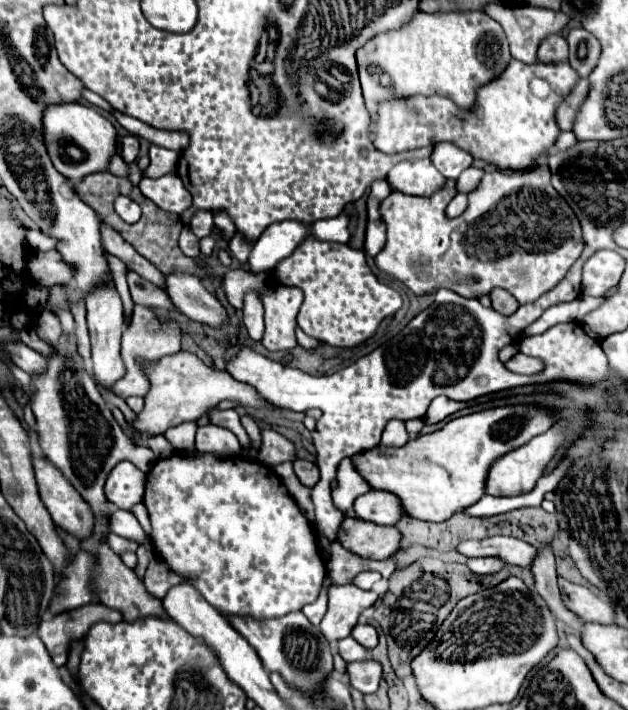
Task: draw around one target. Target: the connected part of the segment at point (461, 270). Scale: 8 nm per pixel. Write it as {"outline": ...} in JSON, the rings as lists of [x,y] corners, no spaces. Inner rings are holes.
{"outline":[[[537,163],[529,173],[521,175],[485,173],[479,189],[471,193],[465,213],[449,219],[445,215],[445,209],[455,195],[457,181],[447,179],[445,185],[433,193],[433,197],[411,196],[392,191],[381,203],[381,217],[387,225],[387,245],[375,257],[375,263],[385,273],[403,281],[415,295],[451,289],[461,297],[477,299],[481,295],[489,295],[495,287],[501,287],[507,289],[519,303],[531,303],[553,289],[583,251],[579,219],[549,183],[549,167],[545,163]]]}

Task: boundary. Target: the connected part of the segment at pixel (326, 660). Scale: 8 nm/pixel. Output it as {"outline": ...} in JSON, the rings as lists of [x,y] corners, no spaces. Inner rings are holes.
{"outline":[[[289,613],[277,619],[245,619],[239,615],[223,615],[241,633],[249,645],[257,651],[267,673],[279,673],[287,683],[297,685],[303,691],[319,689],[321,681],[333,673],[333,657],[329,643],[323,639],[321,631],[313,627],[305,615]]]}

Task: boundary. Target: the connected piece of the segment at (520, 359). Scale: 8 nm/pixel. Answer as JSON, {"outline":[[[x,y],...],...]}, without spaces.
{"outline":[[[515,355],[511,361],[505,363],[505,367],[509,367],[509,371],[513,371],[513,373],[537,375],[539,371],[543,371],[545,363],[541,359],[533,359],[533,357],[527,357],[527,355]]]}

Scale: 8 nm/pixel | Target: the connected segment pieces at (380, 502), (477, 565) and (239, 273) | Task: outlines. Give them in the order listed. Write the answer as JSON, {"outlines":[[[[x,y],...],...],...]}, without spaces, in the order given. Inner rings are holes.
{"outlines":[[[[373,489],[365,495],[361,495],[355,501],[353,509],[359,519],[365,519],[365,521],[371,521],[377,525],[395,525],[397,519],[401,515],[405,515],[401,511],[401,505],[397,503],[397,499],[393,499],[385,491],[373,491]]],[[[483,557],[483,559],[469,559],[467,567],[475,573],[497,573],[505,567],[505,563],[497,557]]],[[[235,269],[227,271],[223,275],[223,291],[227,301],[239,311],[243,307],[243,295],[247,291],[259,291],[263,293],[267,289],[267,271],[265,273],[251,273],[247,269]]]]}

